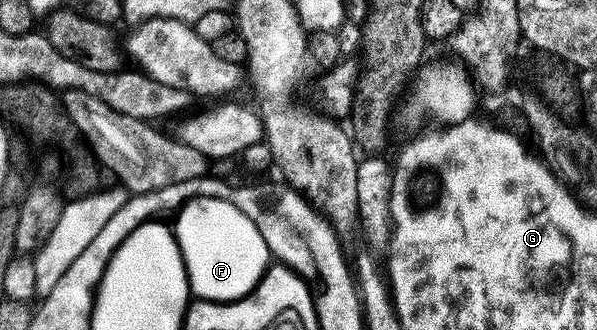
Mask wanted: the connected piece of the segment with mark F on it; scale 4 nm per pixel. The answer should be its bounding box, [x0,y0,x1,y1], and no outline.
[178,203,263,301]

